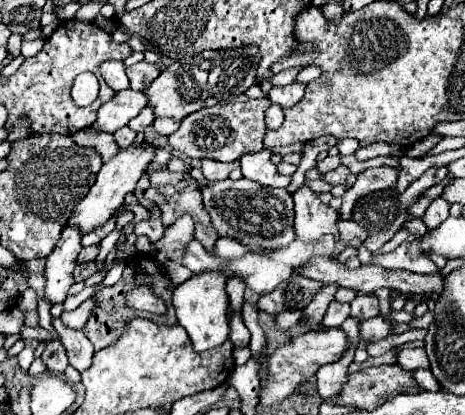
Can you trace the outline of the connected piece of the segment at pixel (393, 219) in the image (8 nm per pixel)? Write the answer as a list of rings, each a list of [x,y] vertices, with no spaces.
[[[431,167],[431,169],[427,169],[417,181],[413,181],[403,193],[397,193],[395,189],[385,189],[385,191],[369,193],[367,197],[361,197],[361,199],[355,203],[353,221],[359,223],[359,225],[367,231],[367,239],[363,241],[363,245],[365,245],[367,249],[371,249],[371,251],[377,251],[383,243],[387,243],[387,241],[403,227],[403,223],[411,217],[409,211],[407,211],[409,205],[415,203],[429,187],[441,183],[445,177],[447,177],[447,169],[445,169],[445,167],[439,167],[439,169]]]

